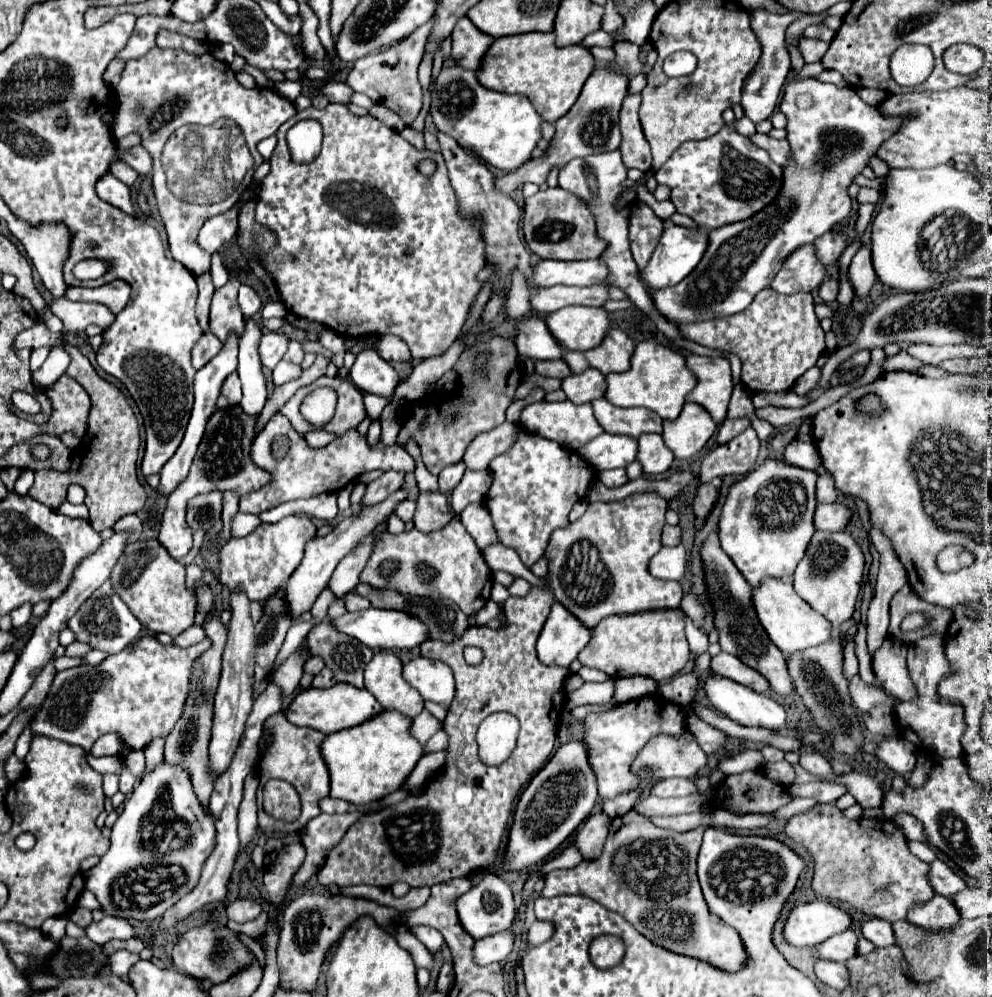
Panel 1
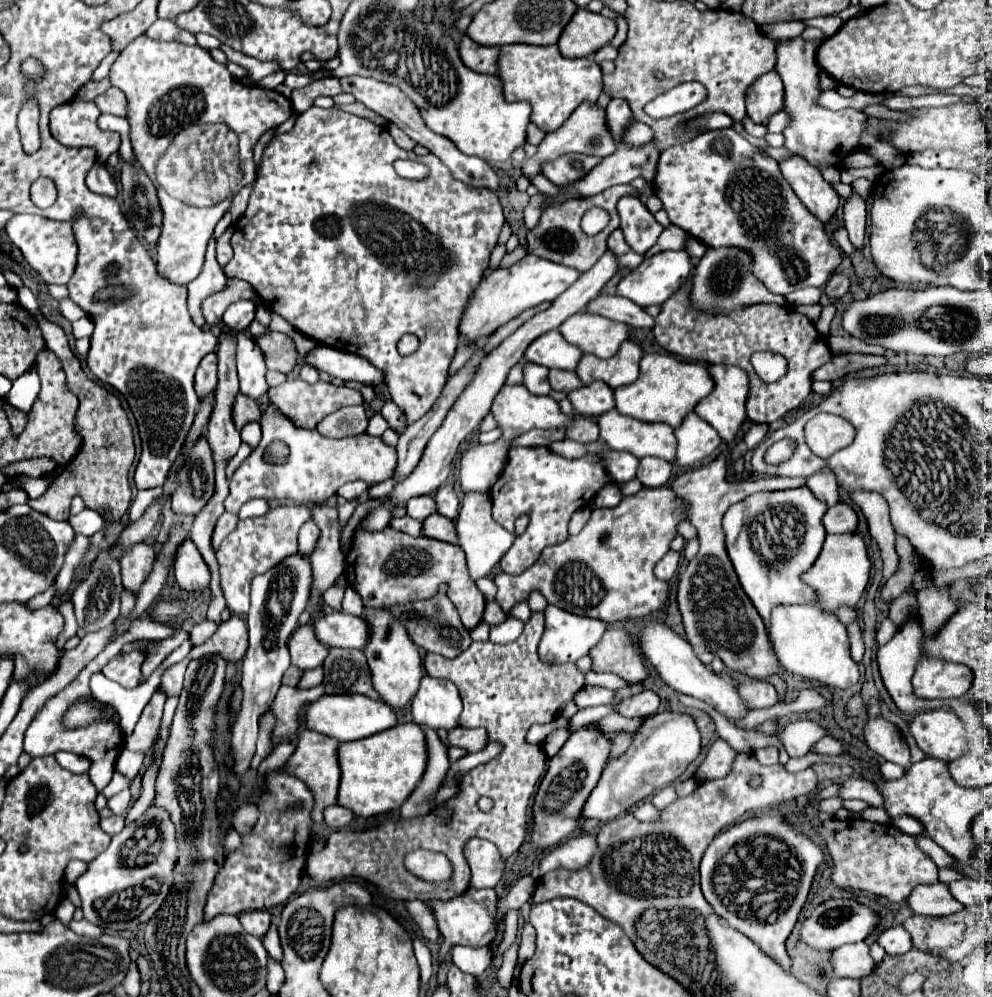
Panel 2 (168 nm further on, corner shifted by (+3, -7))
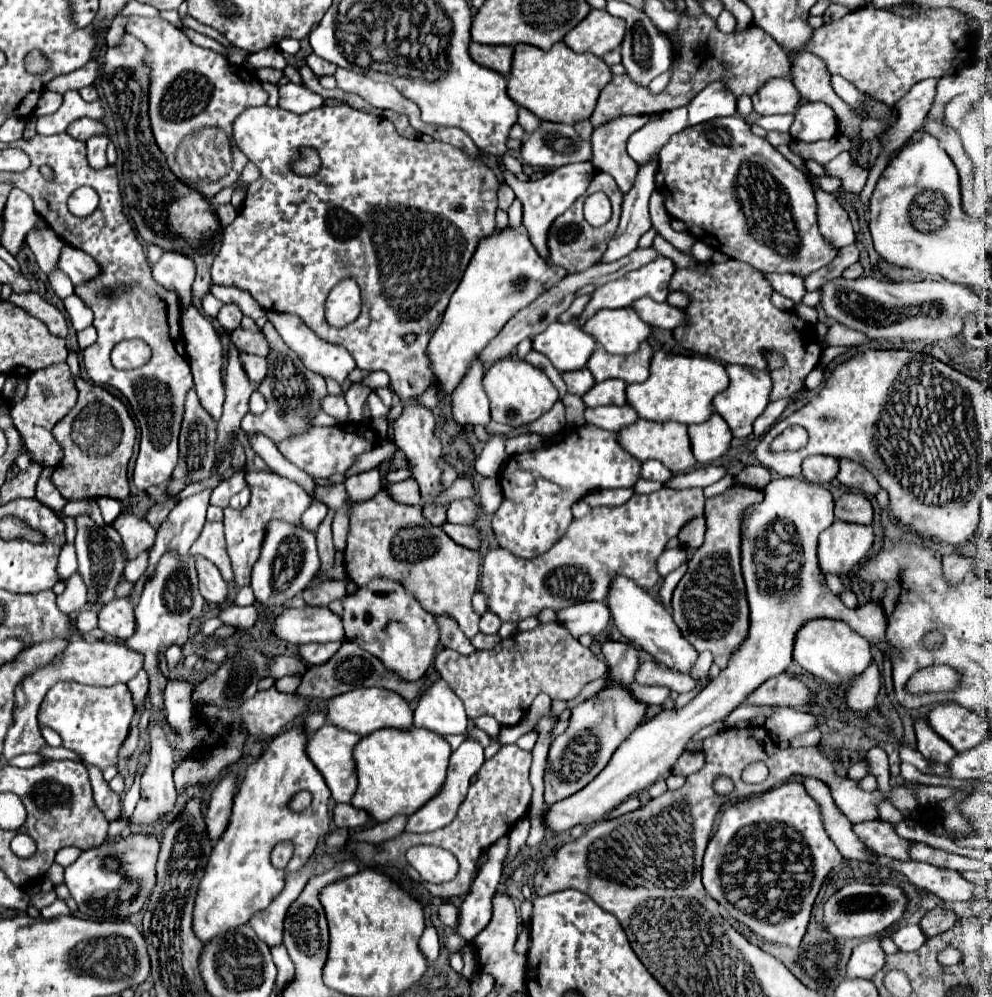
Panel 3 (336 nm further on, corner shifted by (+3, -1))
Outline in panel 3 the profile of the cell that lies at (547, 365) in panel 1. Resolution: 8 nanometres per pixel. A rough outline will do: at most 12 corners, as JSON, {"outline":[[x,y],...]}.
{"outline":[[588,369],[562,373],[568,393],[584,395],[596,383]]}

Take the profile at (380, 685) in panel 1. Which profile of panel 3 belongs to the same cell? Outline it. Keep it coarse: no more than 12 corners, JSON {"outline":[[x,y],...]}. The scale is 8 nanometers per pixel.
{"outline":[[400,583],[346,595],[346,639],[404,681],[436,657],[434,617]]}

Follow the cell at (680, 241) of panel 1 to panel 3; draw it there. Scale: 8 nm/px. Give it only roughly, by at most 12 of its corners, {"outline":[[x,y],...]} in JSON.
{"outline":[[658,255],[592,293],[582,325],[598,309],[620,309],[640,297],[666,301],[674,261]]}

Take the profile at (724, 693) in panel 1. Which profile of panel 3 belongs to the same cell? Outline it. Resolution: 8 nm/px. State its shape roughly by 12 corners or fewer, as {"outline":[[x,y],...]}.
{"outline":[[614,579],[616,627],[656,663],[692,673],[698,651],[634,581]]}

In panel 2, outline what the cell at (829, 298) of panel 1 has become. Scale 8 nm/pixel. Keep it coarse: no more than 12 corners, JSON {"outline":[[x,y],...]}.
{"outline":[[834,273],[824,293],[838,299],[850,287],[848,275]]}

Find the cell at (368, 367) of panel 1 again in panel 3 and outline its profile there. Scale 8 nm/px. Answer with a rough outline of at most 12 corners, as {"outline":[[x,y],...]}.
{"outline":[[268,311],[280,337],[310,371],[344,383],[356,367],[296,315]]}

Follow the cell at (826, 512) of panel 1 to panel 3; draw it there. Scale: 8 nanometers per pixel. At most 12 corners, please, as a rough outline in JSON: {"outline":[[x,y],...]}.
{"outline":[[860,493],[834,499],[834,517],[870,525],[872,505]]}

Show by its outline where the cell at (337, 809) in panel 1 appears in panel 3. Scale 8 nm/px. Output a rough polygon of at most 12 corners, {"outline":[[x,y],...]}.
{"outline":[[336,805],[336,827],[358,827],[368,821],[366,811],[352,805]]}

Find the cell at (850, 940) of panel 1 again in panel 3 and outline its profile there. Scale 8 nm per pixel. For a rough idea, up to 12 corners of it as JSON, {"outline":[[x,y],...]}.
{"outline":[[880,941],[852,949],[846,975],[870,979],[884,967]]}

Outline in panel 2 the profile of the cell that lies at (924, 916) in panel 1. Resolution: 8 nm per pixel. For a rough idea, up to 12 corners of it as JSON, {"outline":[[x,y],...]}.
{"outline":[[946,883],[914,887],[918,915],[944,917],[962,909]]}

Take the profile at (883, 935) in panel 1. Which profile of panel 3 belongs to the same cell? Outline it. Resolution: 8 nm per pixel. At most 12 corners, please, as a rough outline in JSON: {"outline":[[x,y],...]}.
{"outline":[[918,925],[890,935],[900,951],[916,951],[926,941]]}

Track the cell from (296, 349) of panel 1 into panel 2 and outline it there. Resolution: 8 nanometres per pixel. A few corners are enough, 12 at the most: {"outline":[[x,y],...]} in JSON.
{"outline":[[268,331],[252,337],[268,369],[284,375],[296,363],[288,335]]}

